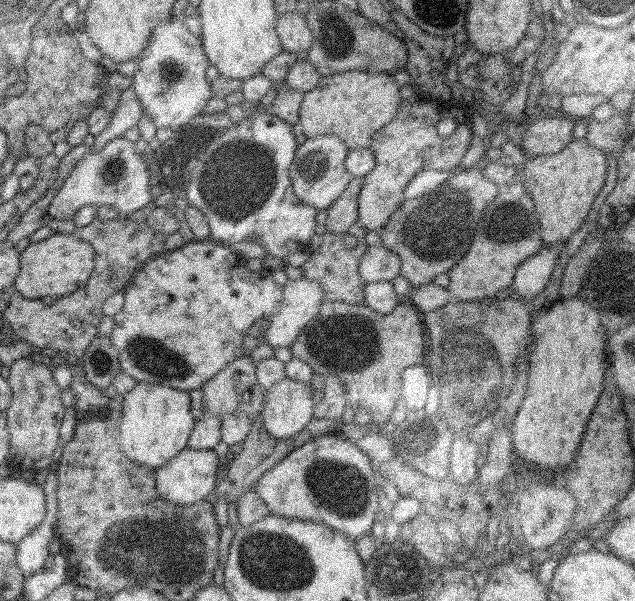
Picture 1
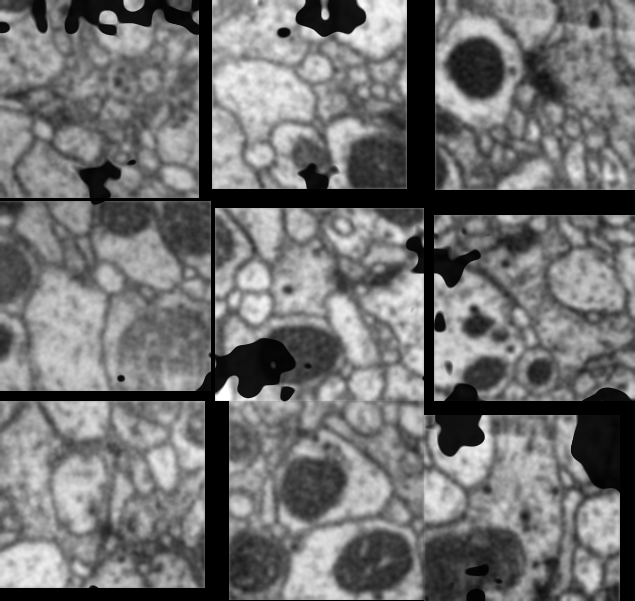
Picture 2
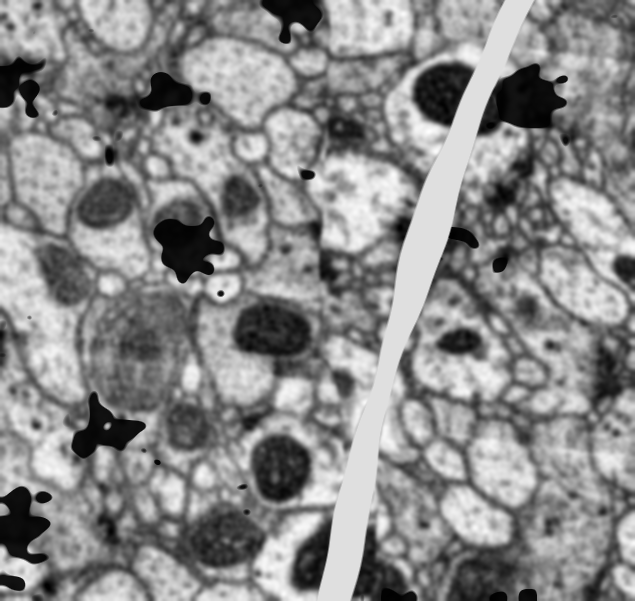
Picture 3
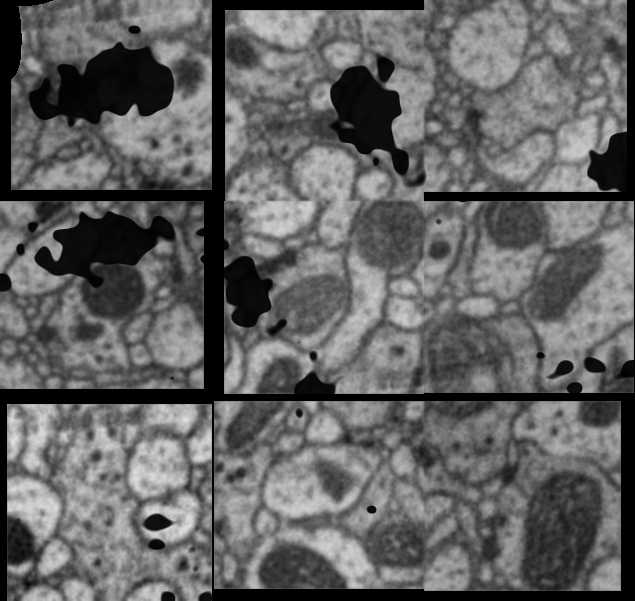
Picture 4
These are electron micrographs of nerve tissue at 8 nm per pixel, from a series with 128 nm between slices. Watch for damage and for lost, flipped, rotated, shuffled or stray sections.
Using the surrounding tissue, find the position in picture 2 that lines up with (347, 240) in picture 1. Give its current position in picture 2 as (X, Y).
(290, 247)

